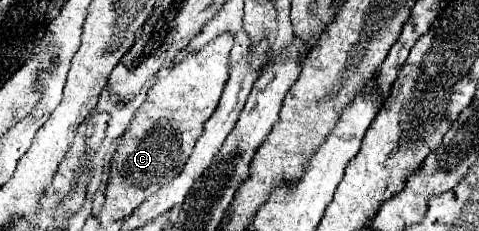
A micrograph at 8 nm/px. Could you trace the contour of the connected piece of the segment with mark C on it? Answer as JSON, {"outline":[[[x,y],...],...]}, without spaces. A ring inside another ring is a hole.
{"outline":[[[222,33],[200,51],[188,53],[150,85],[144,105],[134,113],[134,119],[110,159],[104,203],[128,203],[130,211],[134,211],[142,201],[178,177],[182,161],[188,161],[204,131],[204,123],[218,107],[222,89],[228,81],[228,59],[234,43],[232,33]]]}

